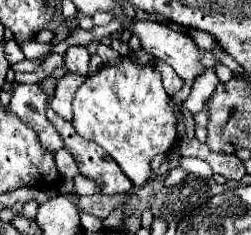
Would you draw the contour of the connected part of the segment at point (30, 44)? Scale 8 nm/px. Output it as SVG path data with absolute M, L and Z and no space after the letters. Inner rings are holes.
M27 41L19 44L26 59L37 59L40 55L50 54L53 47L51 43L38 43L36 41Z

